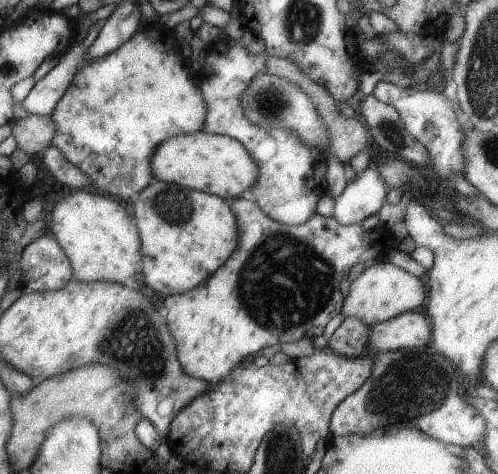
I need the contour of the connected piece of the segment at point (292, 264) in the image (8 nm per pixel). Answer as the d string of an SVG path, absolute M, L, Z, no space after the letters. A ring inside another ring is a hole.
M247 195L236 197L228 200L228 204L232 214L235 216L235 229L237 230L236 250L230 254L228 260L220 265L218 270L214 270L202 282L192 287L192 290L175 295L168 295L164 299L163 305L167 309L165 321L167 322L170 334L175 342L175 353L183 368L183 371L194 377L195 379L202 379L209 383L219 381L225 374L228 374L236 365L242 363L246 356L252 355L266 346L272 344L284 344L285 342L296 342L301 338L314 338L322 334L324 326L334 318L336 314L341 312L343 296L338 289L338 284L346 278L348 271L354 264L363 263L365 260L382 261L384 254L392 247L397 246L399 242L390 242L388 238L381 238L372 241L370 234L360 228L360 224L341 225L336 222L336 219L331 217L323 217L318 213L312 213L310 218L307 218L302 224L284 225L268 218L259 208L258 205L251 200Z

